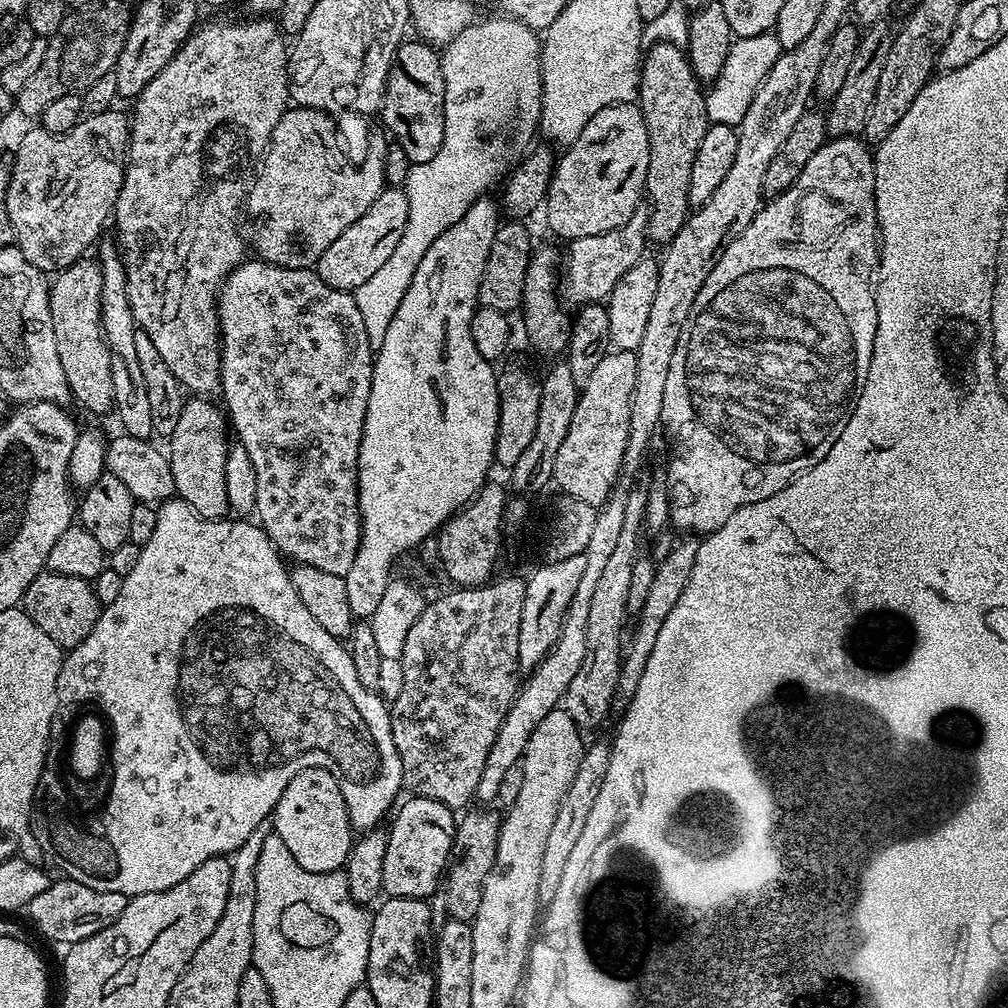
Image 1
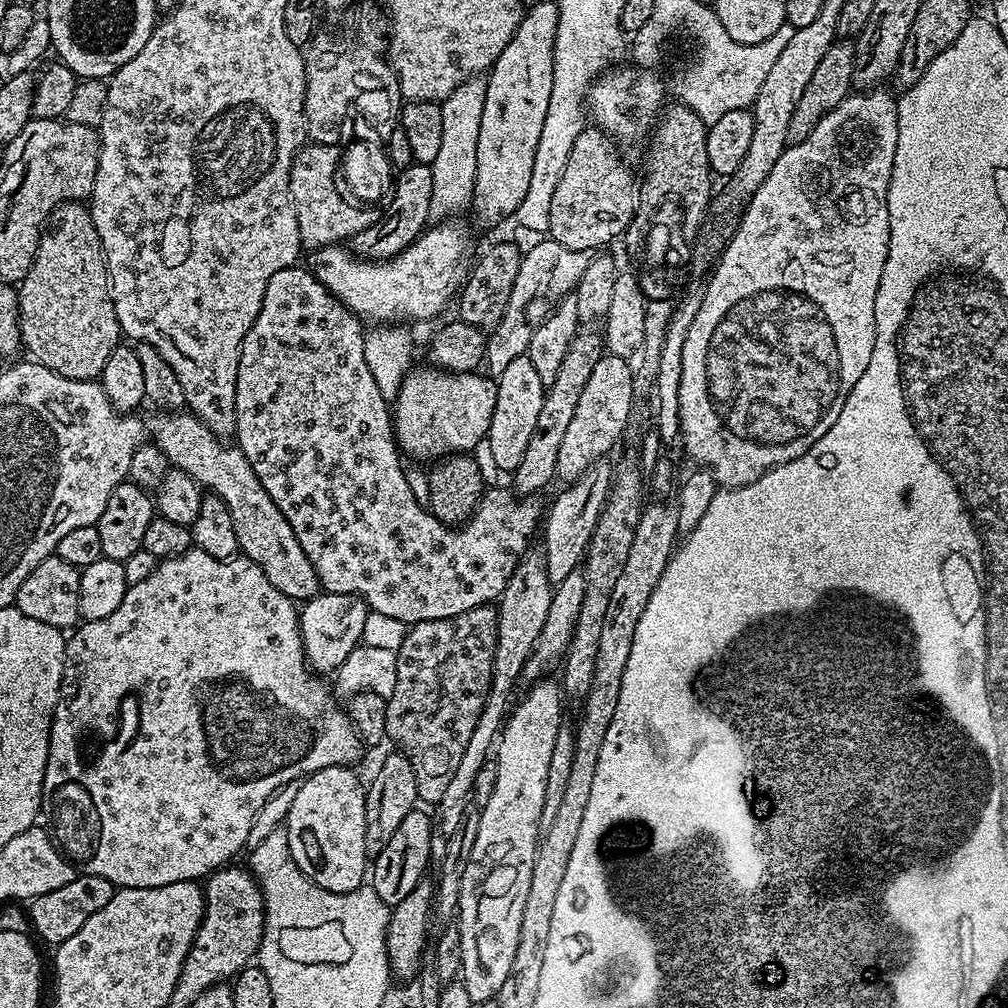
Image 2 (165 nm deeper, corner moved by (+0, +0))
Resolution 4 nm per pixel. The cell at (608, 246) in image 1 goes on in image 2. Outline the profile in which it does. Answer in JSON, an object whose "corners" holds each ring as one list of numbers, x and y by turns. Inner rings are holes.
{"corners":[[540,238,532,249,525,251,520,257,520,265,518,266,518,278,514,278,514,290,510,294,510,302,506,302,506,314,502,314,502,322,498,322,496,328,491,329,488,336,488,345,486,346,486,354,484,355,484,364,489,368,491,375,498,378,502,374,502,370,506,370,506,366,510,366,510,362,514,362,514,358,525,355,530,346,530,338,533,329,528,326,528,320,532,320,533,325,541,324,547,318,549,312,560,303,566,296,575,293,578,282,582,278,582,273,586,270,586,266,590,266,592,261,592,252,583,252,582,250,570,250,566,246,562,246,557,240,551,238]]}

